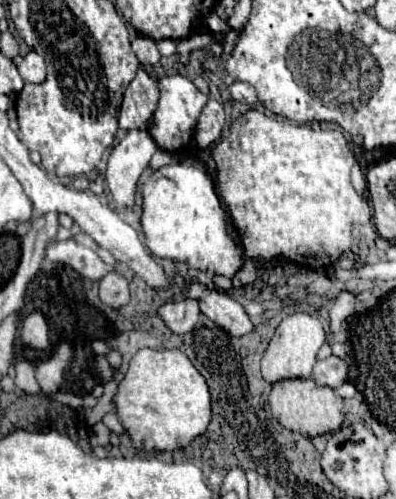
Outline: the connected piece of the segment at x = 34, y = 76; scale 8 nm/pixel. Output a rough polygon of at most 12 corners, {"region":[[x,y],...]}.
{"region":[[34,51],[20,61],[18,71],[28,83],[46,79],[46,63]]}

